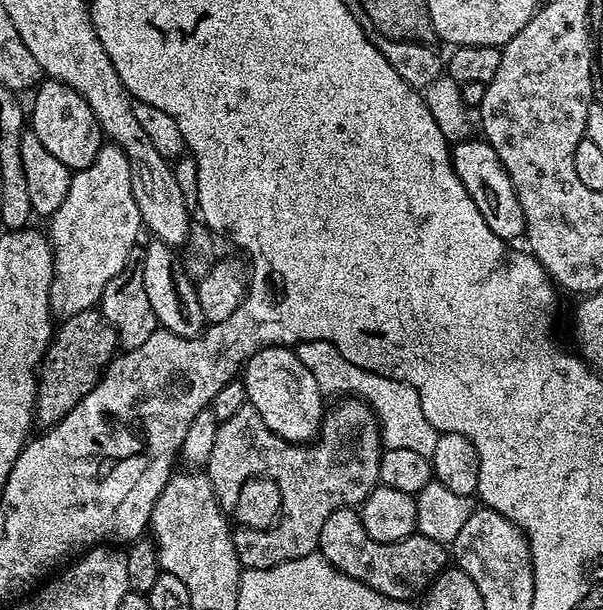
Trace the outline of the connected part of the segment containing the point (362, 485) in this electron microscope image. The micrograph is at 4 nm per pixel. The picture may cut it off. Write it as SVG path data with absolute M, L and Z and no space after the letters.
M340 399L336 406L325 412L322 432L311 443L293 443L284 441L266 423L262 423L262 415L254 411L252 405L246 404L231 419L219 422L216 426L214 451L210 451L210 459L206 472L214 487L214 495L221 509L232 511L236 508L236 500L242 485L254 477L271 478L280 486L281 509L278 523L268 529L237 528L232 535L236 554L244 569L269 569L278 567L278 563L286 563L290 559L302 559L306 555L317 552L322 523L334 510L359 506L376 488L380 476L380 423L376 414L359 399Z

